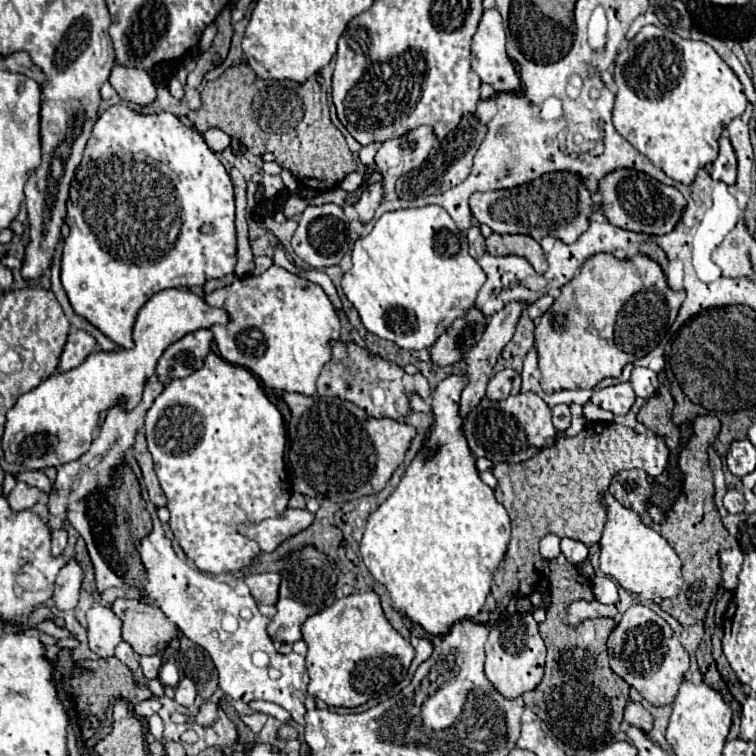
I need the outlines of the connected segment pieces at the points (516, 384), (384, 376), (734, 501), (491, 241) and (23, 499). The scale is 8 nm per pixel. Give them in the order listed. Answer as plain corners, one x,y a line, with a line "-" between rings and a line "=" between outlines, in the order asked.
502,369
498,371
486,389
486,397
500,401
506,399
510,395
518,395
520,393
520,373
514,369
=
332,343
332,359
324,365
318,377
318,395
320,397
338,397
342,401
352,401
360,409
364,409
370,417
390,417
398,419
410,411
408,399
404,395
402,385
404,369
380,359
368,357
368,353
356,343
=
738,487
728,489
728,493
724,495
724,507
728,509
728,513
742,513
744,511
746,501
744,501
744,495
=
492,233
486,239
486,251
490,255
522,255
538,273
544,273
548,263
542,247
530,235
498,235
=
16,481
16,487
8,495
8,503
14,511
24,511
30,509
34,503
38,503
42,497
44,497
42,491
38,491
36,487
26,485
24,481

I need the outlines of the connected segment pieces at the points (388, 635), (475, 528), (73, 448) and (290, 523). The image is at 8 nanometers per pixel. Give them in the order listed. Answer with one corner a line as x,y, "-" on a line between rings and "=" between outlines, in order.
374,591
342,597
328,609
308,617
306,623
302,625
302,639
308,645
306,669
310,675
310,683
307,692
322,699
330,707
358,707
368,699
384,695
406,677
410,661
414,659
414,647
390,625
382,611
380,599
=
450,375
434,389
434,423
430,437
426,439
424,449
420,449
408,465
400,485
374,513
370,513
360,543
364,565
372,577
390,591
394,609
402,611
430,635
446,635
456,621
474,619
482,611
490,593
492,575
504,559
510,543
510,517
496,501
494,491
480,479
476,459
472,457
462,433
458,401
464,385
464,375
=
164,289
156,293
138,311
132,349
92,353
76,369
54,373
36,389
18,397
6,415
8,421
2,437
6,461
26,469
44,469
80,459
90,449
94,439
92,433
100,427
104,411
110,411
116,405
130,411
138,405
142,389
154,375
156,363
168,345
192,331
226,321
228,317
224,309
208,307
204,299
186,289
=
286,509
278,517
264,519
256,525
242,525
238,531
248,539
252,539
260,547
260,553
270,553
284,539
306,529
312,519
314,515
306,509

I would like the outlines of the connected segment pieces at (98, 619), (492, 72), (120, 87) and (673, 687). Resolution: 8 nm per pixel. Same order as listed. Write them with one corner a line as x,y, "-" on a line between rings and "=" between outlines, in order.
92,607
88,611
88,643
92,645
94,653
102,659
114,657
120,637
122,623
114,617
110,607
=
484,9
478,23
472,39
472,69
498,93
518,91
520,87
514,63
506,55
506,33
496,9
=
116,63
110,75
110,83
124,101
148,105
156,99
156,87
144,69
=
646,605
628,607
608,637
608,653
612,671
628,685
638,689
646,701
654,705
666,705
674,701
678,685
682,683
682,675
688,669
688,653
682,649
668,623
652,609

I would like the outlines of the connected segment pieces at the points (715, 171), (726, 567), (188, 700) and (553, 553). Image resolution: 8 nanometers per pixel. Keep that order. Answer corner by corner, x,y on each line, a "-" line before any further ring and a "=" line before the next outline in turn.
722,135
718,139
718,145
720,145
720,153
718,153
718,159
710,165
710,175
714,181
724,181
726,185
734,185
734,181
736,181
736,155
732,151
728,135
=
726,549
718,553
720,567
724,573
724,589
734,591
738,585
738,573
742,569
742,551
740,549
=
184,677
176,687
176,701
184,707
190,707
194,703
194,697
196,697
196,687
188,677
=
546,535
540,541
540,555
544,559
554,559
560,555
560,539
556,535

